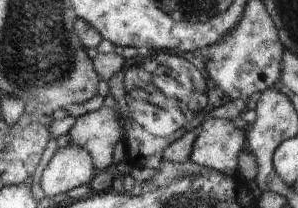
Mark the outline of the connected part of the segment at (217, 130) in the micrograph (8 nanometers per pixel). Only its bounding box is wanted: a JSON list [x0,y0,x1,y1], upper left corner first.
[190,118,247,171]

